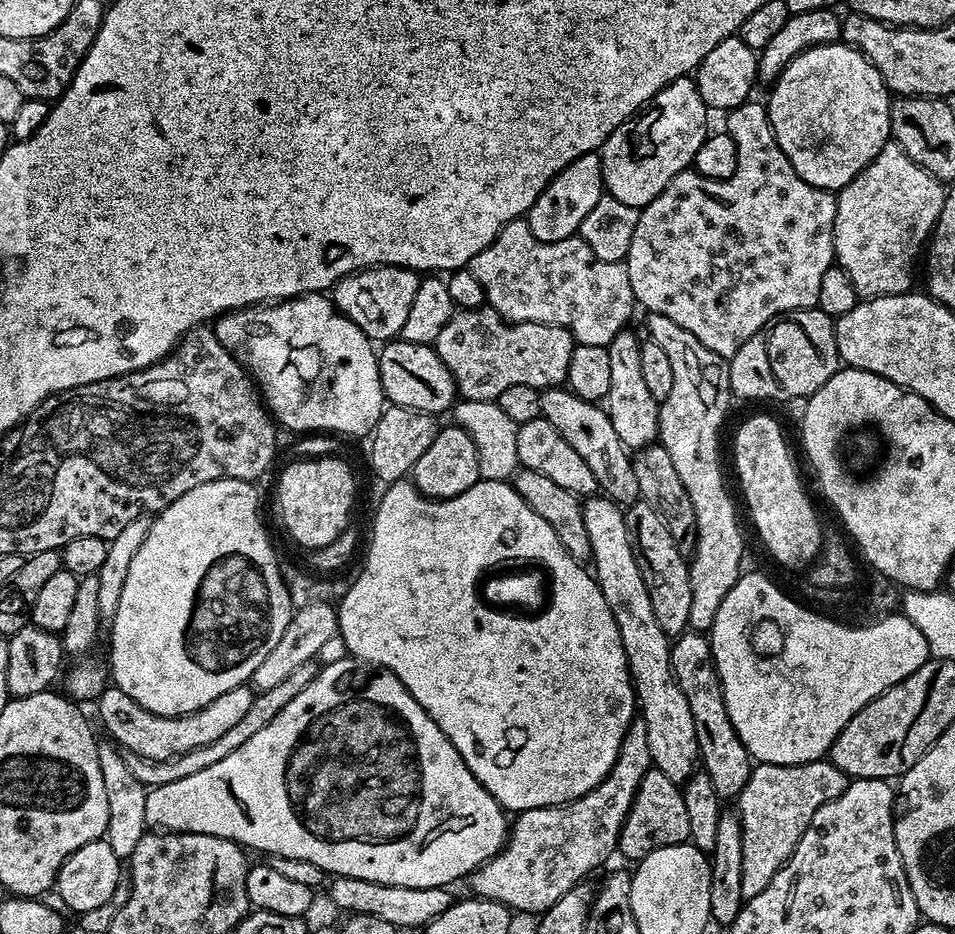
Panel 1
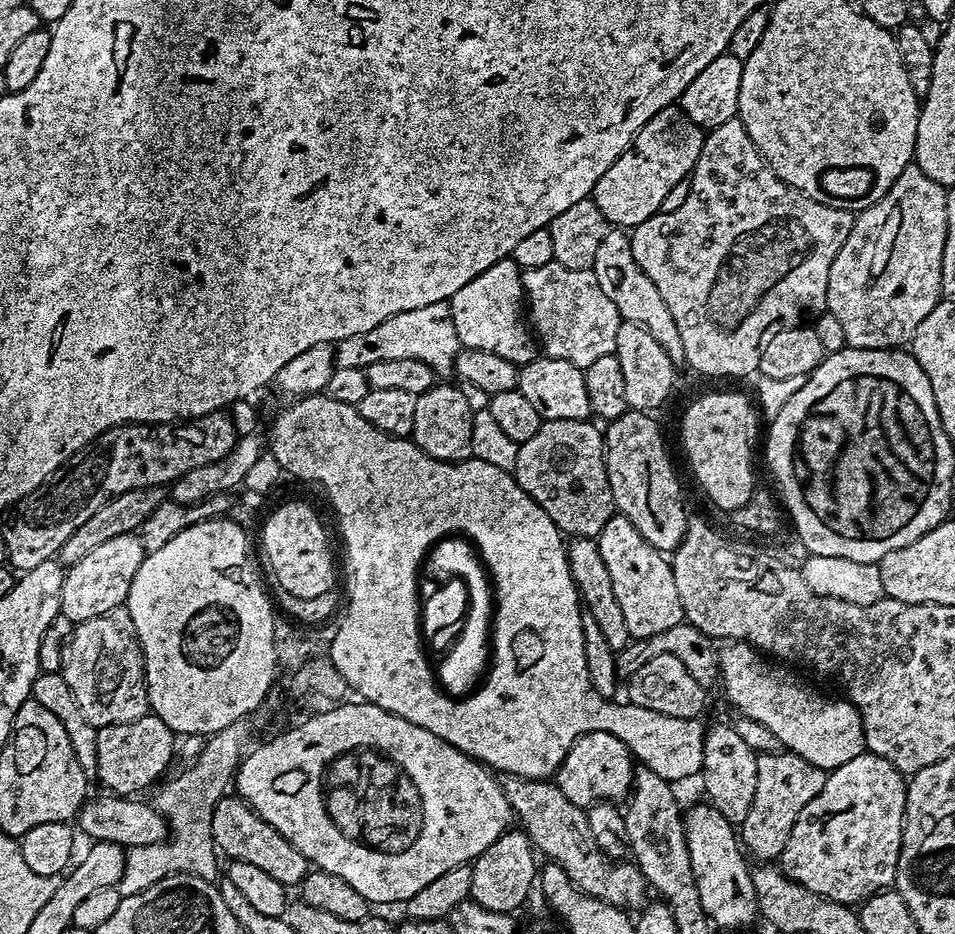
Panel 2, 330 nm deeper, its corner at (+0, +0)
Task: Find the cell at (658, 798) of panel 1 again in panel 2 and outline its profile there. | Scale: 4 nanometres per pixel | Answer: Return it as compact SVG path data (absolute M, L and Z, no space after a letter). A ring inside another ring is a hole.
M587 732L580 735L554 773L555 783L562 794L566 794L574 806L585 810L594 804L627 801L633 779L634 757L631 747L609 732Z

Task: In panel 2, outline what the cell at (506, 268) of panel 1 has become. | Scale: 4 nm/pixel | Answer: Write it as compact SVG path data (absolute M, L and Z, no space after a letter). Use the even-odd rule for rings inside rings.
M558 263L523 269L526 308L543 355L586 369L597 358L613 355L622 317L618 306L606 298L591 268L570 270Z

